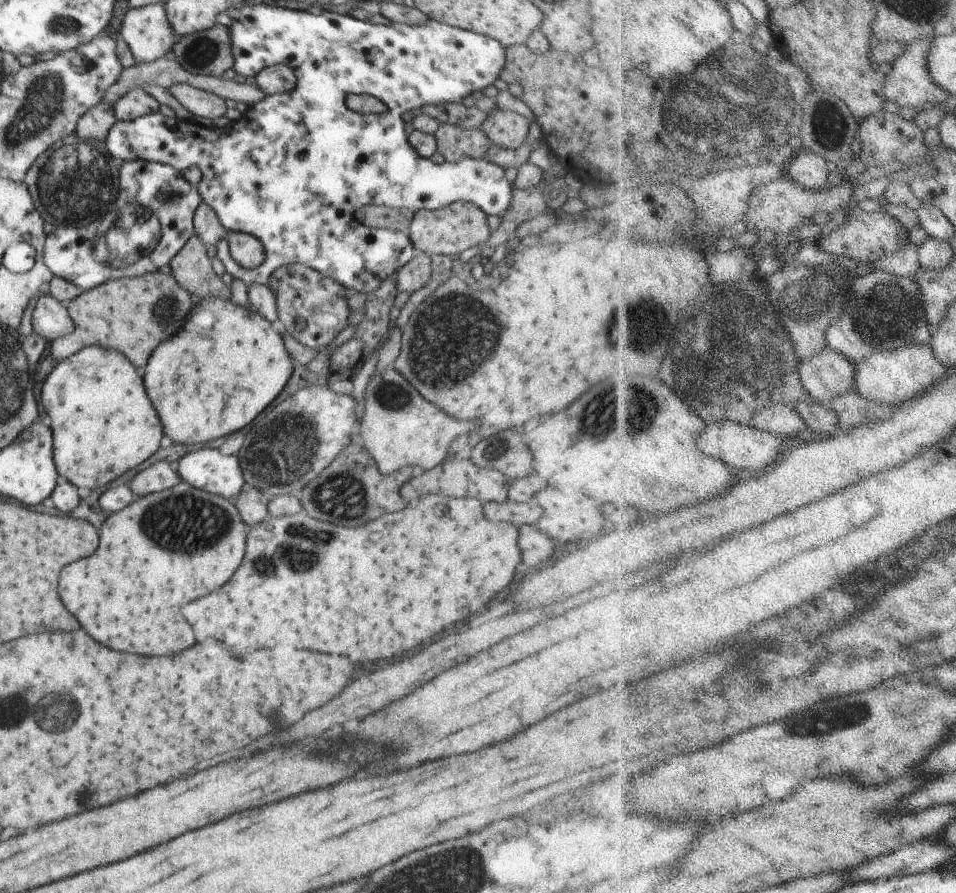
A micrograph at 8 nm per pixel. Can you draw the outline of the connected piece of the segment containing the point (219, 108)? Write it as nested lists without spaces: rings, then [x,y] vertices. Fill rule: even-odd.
[[[189,84],[172,85],[168,92],[190,113],[190,116],[202,116],[210,120],[224,117],[225,99],[209,91],[200,90]]]

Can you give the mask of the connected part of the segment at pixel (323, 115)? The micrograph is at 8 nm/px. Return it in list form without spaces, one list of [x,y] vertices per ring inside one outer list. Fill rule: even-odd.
[[[246,2],[236,3],[234,7],[230,7],[226,14],[232,18],[232,24],[228,27],[229,41],[231,42],[231,51],[233,54],[233,68],[237,72],[240,80],[255,80],[255,76],[263,69],[280,62],[286,62],[288,66],[294,68],[297,76],[297,86],[294,91],[280,93],[279,95],[270,95],[259,100],[256,104],[243,109],[242,117],[239,120],[231,121],[229,127],[217,128],[216,130],[208,130],[191,120],[180,120],[178,117],[168,117],[162,115],[159,111],[148,113],[147,115],[135,118],[131,121],[116,121],[109,130],[105,138],[105,150],[117,160],[123,163],[130,161],[144,161],[149,163],[162,163],[170,165],[178,170],[188,168],[189,166],[197,166],[201,170],[201,178],[197,187],[201,199],[211,206],[219,218],[222,226],[226,230],[232,232],[244,232],[254,238],[258,238],[263,244],[265,259],[264,262],[255,269],[244,268],[240,266],[230,254],[228,241],[220,239],[217,242],[217,257],[223,262],[226,272],[229,272],[233,278],[240,279],[241,282],[247,284],[260,283],[266,285],[270,275],[277,268],[289,265],[290,263],[300,263],[328,278],[334,278],[336,282],[340,282],[341,286],[353,293],[365,292],[368,296],[386,277],[398,272],[416,254],[416,250],[411,243],[407,233],[391,232],[387,229],[375,229],[368,227],[354,217],[354,212],[358,208],[369,203],[384,203],[394,208],[405,207],[415,212],[420,209],[439,209],[448,206],[456,201],[469,202],[475,204],[486,216],[500,216],[508,210],[511,203],[514,184],[509,182],[504,175],[504,169],[497,164],[491,163],[486,158],[475,159],[472,157],[464,157],[456,162],[444,161],[442,164],[432,162],[429,158],[424,158],[418,154],[418,151],[409,143],[409,136],[406,135],[404,129],[404,121],[402,114],[412,108],[422,108],[424,105],[442,104],[442,103],[462,103],[466,96],[470,96],[472,92],[480,92],[486,86],[490,86],[500,76],[500,71],[504,68],[505,52],[504,47],[491,36],[482,33],[472,32],[460,27],[450,26],[450,24],[441,23],[434,19],[428,19],[421,25],[407,25],[404,23],[392,22],[386,25],[375,25],[368,21],[354,20],[354,17],[339,14],[329,10],[323,10],[320,14],[312,14],[312,12],[296,12],[296,10],[284,10],[280,6],[270,6],[270,4],[246,4]],[[346,94],[372,94],[374,98],[382,100],[386,104],[386,110],[380,114],[356,114],[356,111],[348,110],[344,98]]]

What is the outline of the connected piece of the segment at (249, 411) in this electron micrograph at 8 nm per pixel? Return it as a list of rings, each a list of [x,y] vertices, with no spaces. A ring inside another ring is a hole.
[[[209,296],[194,305],[188,320],[176,336],[162,342],[152,352],[144,384],[160,416],[164,434],[180,444],[200,444],[250,424],[286,386],[294,369],[294,360],[278,331],[278,326],[252,306],[234,304],[231,299]]]

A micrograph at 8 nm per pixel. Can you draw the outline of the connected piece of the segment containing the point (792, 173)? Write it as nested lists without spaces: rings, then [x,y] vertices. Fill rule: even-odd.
[[[805,148],[789,162],[787,176],[807,189],[822,191],[832,185],[829,179],[832,169],[833,166],[825,156]]]

